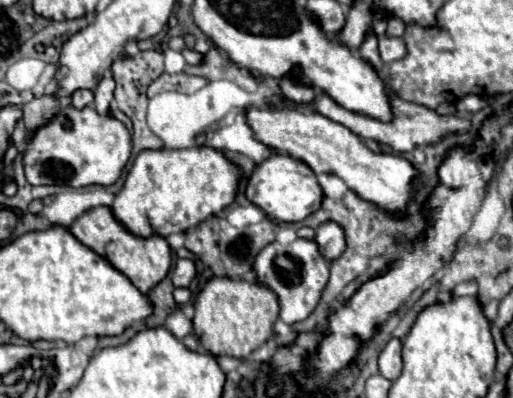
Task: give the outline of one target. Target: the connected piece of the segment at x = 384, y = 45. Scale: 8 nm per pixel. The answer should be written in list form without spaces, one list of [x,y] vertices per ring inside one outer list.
[[[388,34],[378,36],[378,48],[380,48],[380,56],[386,64],[392,60],[400,60],[406,54],[406,46],[404,46],[402,38],[394,38]]]

